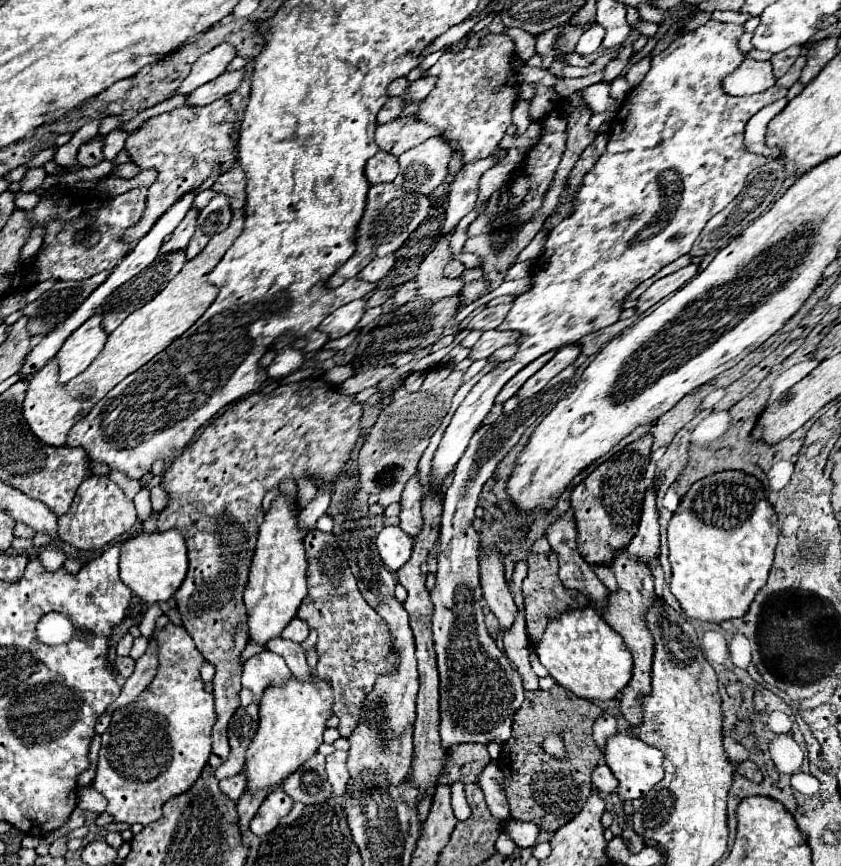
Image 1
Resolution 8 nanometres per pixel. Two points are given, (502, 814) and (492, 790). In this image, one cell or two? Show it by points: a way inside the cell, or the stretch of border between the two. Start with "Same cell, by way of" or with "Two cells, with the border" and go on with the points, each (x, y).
Same cell, by way of (498, 810)

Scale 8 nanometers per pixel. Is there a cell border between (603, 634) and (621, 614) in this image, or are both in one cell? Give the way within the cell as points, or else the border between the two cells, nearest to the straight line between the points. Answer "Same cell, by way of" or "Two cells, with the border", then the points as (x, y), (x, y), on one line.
Two cells, with the border (601, 613), (601, 617), (622, 637), (624, 644), (626, 644), (633, 656), (633, 674), (630, 683), (622, 690), (619, 696)

